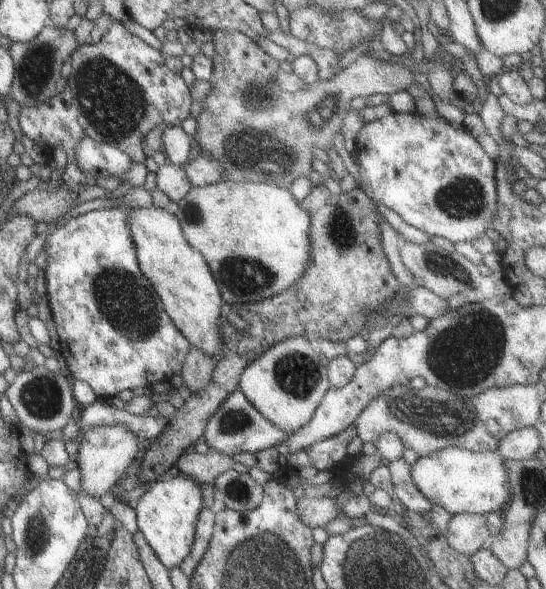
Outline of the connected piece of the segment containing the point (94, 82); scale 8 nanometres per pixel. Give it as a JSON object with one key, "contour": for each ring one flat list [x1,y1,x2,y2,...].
{"contour":[[115,20,97,43,77,45,70,57,71,70,64,90,36,108,22,108,18,124,22,133,41,149,63,148,66,164,59,184,69,192,78,193,85,186,75,162,74,148,82,138,111,145,133,162,143,163,141,144,145,136,158,124,179,125,189,116,192,100,188,86,179,74,166,67,160,52,125,31,123,24]]}

